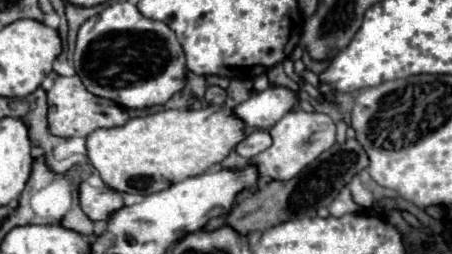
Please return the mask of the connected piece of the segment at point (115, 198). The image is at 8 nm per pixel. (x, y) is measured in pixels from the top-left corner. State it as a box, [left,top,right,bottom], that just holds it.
[79,182,123,220]

